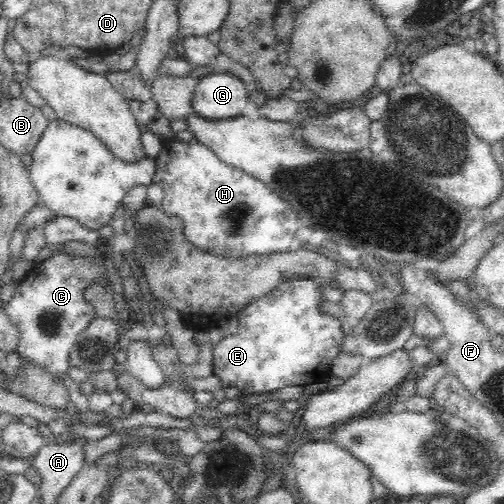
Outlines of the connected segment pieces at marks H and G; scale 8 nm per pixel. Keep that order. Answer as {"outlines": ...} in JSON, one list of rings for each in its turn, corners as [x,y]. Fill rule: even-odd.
{"outlines":[[[[174,139],[162,145],[159,155],[154,159],[155,176],[151,184],[157,184],[164,191],[159,210],[167,216],[176,216],[184,223],[183,234],[188,243],[205,254],[234,260],[245,256],[296,252],[302,248],[296,238],[303,226],[302,220],[288,202],[260,180],[222,162],[210,148],[194,140],[179,142]]],[[[230,72],[202,75],[193,90],[193,112],[220,120],[243,114],[249,93],[242,79]]]]}

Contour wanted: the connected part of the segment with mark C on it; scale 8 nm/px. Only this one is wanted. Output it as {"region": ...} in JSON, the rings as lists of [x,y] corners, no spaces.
{"region":[[[68,254],[52,255],[45,261],[34,264],[23,279],[16,283],[11,299],[5,303],[5,312],[18,329],[19,344],[16,351],[21,358],[27,358],[58,377],[67,372],[71,348],[76,344],[82,331],[96,317],[94,306],[84,298],[84,288],[88,288],[96,278],[104,276],[106,258],[107,255],[100,254],[82,258],[71,257]]]}

